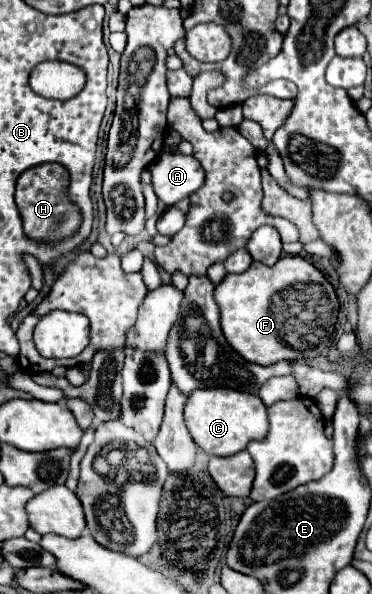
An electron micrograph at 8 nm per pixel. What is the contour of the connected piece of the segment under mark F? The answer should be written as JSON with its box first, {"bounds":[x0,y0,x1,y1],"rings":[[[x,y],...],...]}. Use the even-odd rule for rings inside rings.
{"bounds":[214,256,338,366],"rings":[[[282,256],[274,266],[254,262],[242,274],[226,274],[214,290],[216,304],[220,306],[220,326],[228,344],[246,360],[260,366],[270,366],[280,360],[312,360],[330,342],[338,318],[338,298],[330,282],[312,262],[300,256]]]}

